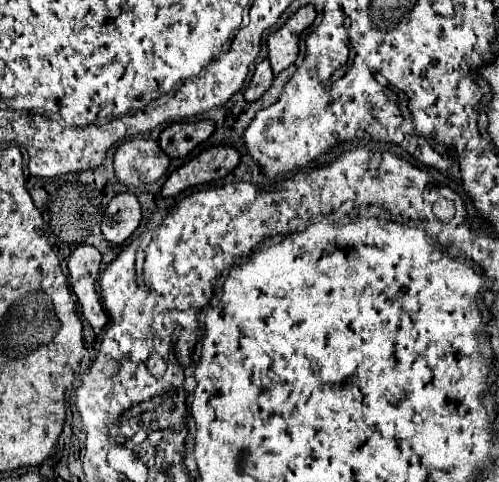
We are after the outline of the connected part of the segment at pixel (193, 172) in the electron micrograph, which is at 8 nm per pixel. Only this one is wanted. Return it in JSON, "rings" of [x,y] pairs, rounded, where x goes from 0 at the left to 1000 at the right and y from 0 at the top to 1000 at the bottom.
{"rings":[[[433,301],[401,317],[389,334],[353,351],[329,380],[325,405],[345,409],[373,388],[453,367],[481,334],[481,317],[465,301]]]}

